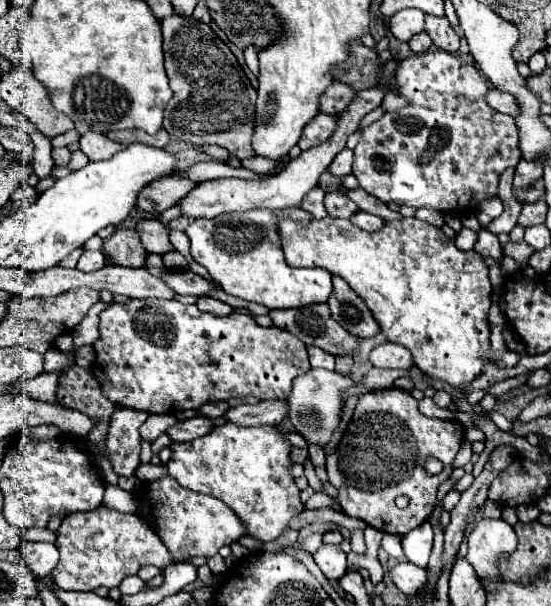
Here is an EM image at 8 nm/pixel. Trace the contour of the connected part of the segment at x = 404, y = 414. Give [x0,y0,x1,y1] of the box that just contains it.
[327,387,465,535]

